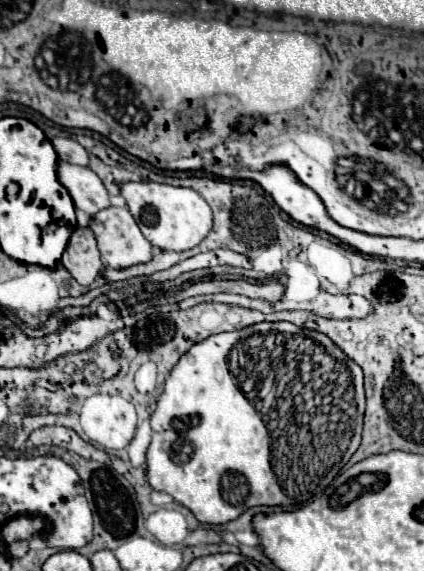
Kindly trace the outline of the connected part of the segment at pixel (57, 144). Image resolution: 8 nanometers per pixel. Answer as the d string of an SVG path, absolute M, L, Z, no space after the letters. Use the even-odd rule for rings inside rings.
M52 138L52 146L62 162L70 162L70 164L78 164L78 166L90 164L88 152L72 138Z

